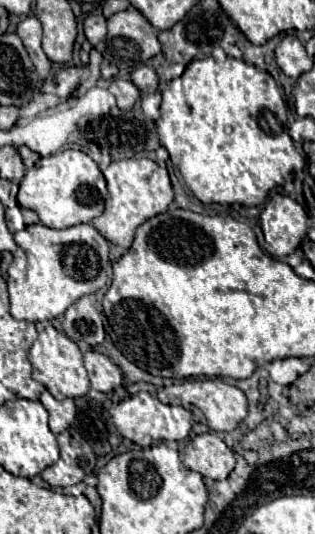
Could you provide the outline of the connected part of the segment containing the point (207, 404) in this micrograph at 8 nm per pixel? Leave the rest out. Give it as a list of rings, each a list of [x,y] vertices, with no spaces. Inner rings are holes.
[[[200,379],[200,381],[184,381],[178,385],[170,385],[162,389],[170,405],[182,405],[188,411],[194,411],[194,419],[208,425],[214,431],[234,431],[240,421],[248,415],[248,399],[238,389],[220,379]]]

